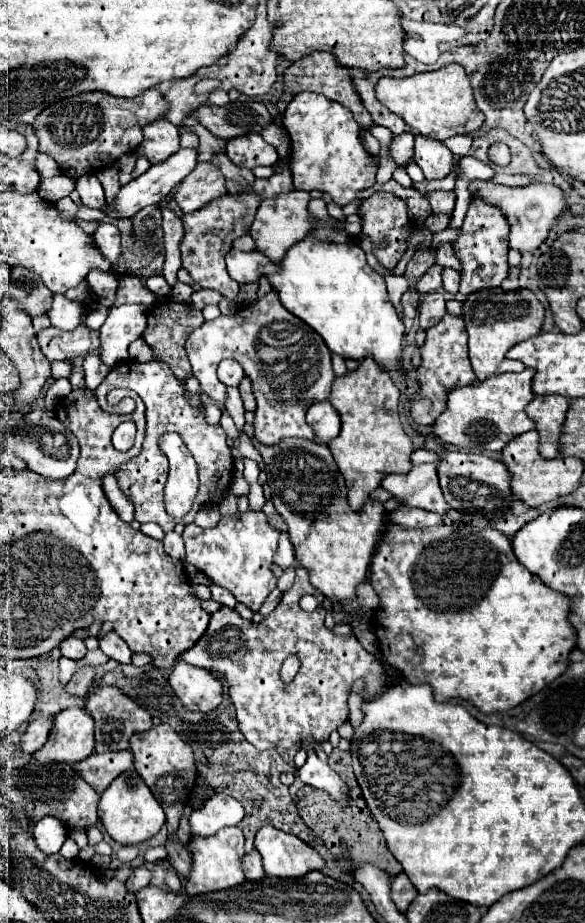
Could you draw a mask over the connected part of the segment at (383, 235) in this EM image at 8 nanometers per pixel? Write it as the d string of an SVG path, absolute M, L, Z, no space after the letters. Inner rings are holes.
M375 192L371 198L366 199L359 206L359 210L363 212L363 232L371 238L373 242L373 254L375 258L385 264L387 270L393 270L397 266L397 262L403 258L405 250L407 250L407 240L411 236L415 226L408 217L408 208L404 200L389 194L389 192ZM385 240L385 246L379 246L379 242Z

